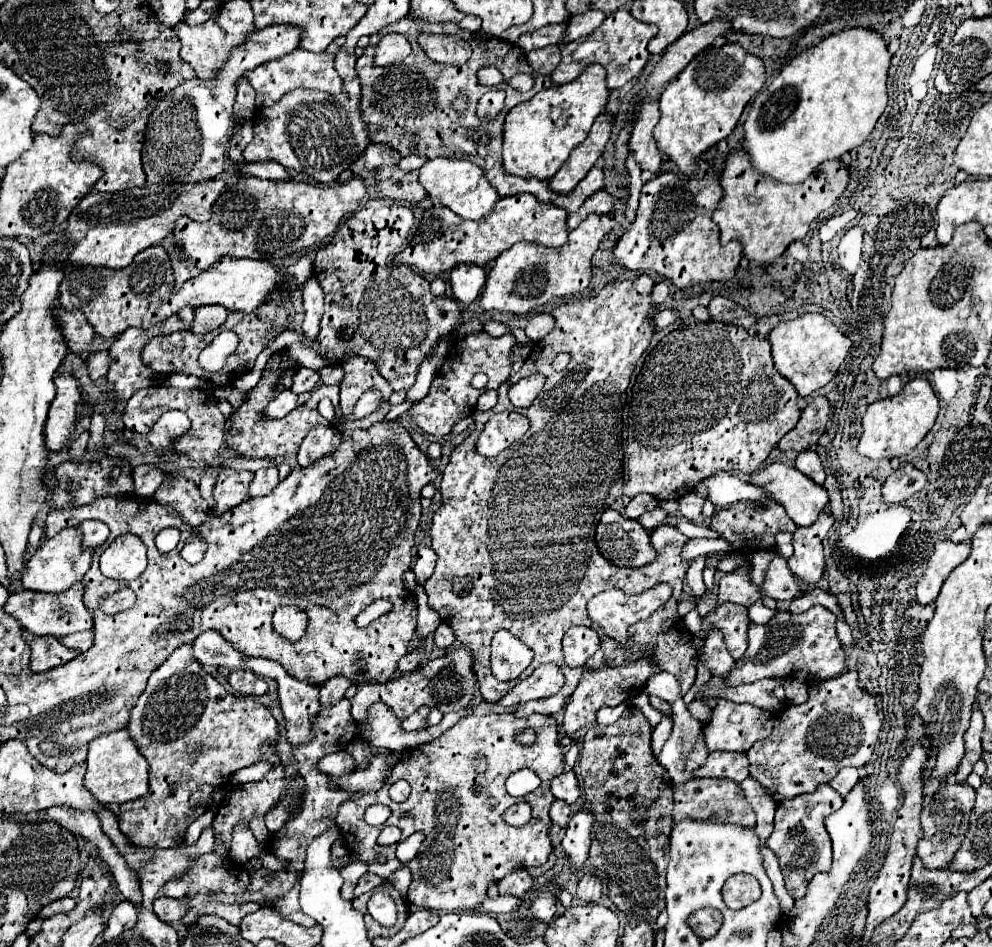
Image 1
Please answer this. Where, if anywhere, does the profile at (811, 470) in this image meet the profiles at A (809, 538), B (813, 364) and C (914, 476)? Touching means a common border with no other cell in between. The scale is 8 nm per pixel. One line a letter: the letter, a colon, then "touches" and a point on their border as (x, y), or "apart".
A: apart
B: apart
C: apart

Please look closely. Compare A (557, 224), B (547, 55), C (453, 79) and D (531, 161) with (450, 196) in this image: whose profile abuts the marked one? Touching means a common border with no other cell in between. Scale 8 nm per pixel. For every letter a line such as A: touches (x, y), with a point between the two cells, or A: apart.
A: touches (470, 219)
B: apart
C: touches (474, 163)
D: apart

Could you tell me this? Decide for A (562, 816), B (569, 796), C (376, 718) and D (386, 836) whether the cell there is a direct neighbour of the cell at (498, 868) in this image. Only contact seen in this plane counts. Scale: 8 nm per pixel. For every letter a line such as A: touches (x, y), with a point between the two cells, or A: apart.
A: touches (549, 811)
B: touches (550, 785)
C: touches (441, 733)
D: touches (377, 840)

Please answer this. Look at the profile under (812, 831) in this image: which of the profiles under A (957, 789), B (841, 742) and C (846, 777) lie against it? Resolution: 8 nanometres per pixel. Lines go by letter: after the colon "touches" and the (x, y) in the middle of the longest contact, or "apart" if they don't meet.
A: apart
B: touches (803, 793)
C: touches (835, 790)

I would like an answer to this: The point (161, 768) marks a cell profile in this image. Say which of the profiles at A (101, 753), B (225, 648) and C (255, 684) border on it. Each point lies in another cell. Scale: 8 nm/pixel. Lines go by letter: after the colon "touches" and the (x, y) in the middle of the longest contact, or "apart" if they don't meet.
A: touches (147, 767)
B: touches (194, 656)
C: touches (245, 695)

